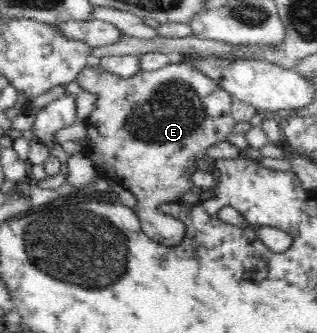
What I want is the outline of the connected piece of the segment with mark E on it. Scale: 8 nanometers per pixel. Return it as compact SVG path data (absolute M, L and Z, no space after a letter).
M174 59L172 60L172 63L165 65L160 69L155 69L154 71L140 70L136 75L129 78L120 77L118 74L106 70L102 65L94 67L86 66L78 74L76 81L79 83L82 90L97 95L98 103L96 103L96 111L92 111L92 114L88 119L84 120L85 127L87 128L87 137L92 141L91 146L86 146L84 148L85 151L87 151L87 156L92 160L96 171L104 178L116 182L119 187L132 191L137 199L137 206L135 207L136 214L138 214L138 217L140 218L142 231L147 234L148 237L156 240L156 243L161 243L168 247L179 244L186 233L185 225L179 219L176 219L169 214L164 214L164 212L158 210L158 206L162 205L162 203L170 203L170 201L180 202L179 199L182 195L190 193L193 185L192 173L197 169L196 161L204 159L204 157L207 156L206 153L208 153L208 149L210 149L212 145L226 141L226 139L233 134L232 131L234 131L234 125L236 126L237 123L231 113L233 97L223 87L220 87L217 81L210 79L201 71L198 71L196 67L192 67L192 65L188 65L186 62L180 62Z

